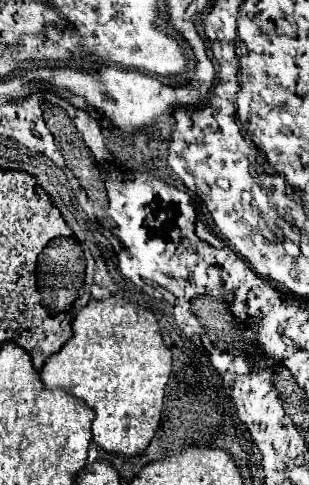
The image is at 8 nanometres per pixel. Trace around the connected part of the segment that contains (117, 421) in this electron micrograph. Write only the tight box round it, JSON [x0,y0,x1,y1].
[40,294,172,456]

